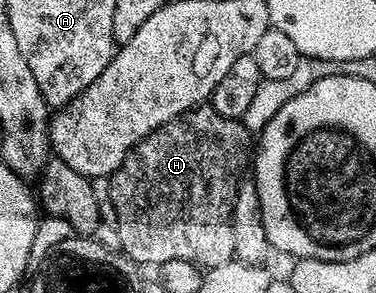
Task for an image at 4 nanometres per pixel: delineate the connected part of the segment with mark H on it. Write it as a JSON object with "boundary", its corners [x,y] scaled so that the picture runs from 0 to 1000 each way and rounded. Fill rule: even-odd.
{"boundary":[[[532,362],[473,410],[457,413],[404,454],[380,488],[348,522],[338,549],[298,601],[290,628],[295,683],[311,730],[311,782],[322,805],[324,857],[340,870],[359,901],[415,901],[431,908],[449,894],[503,894],[540,922],[585,915],[617,898],[628,884],[622,778],[625,778],[625,696],[633,689],[636,648],[646,611],[646,584],[660,584],[673,546],[673,457],[657,440],[654,420],[633,410],[612,410],[572,382],[561,362]]]}

